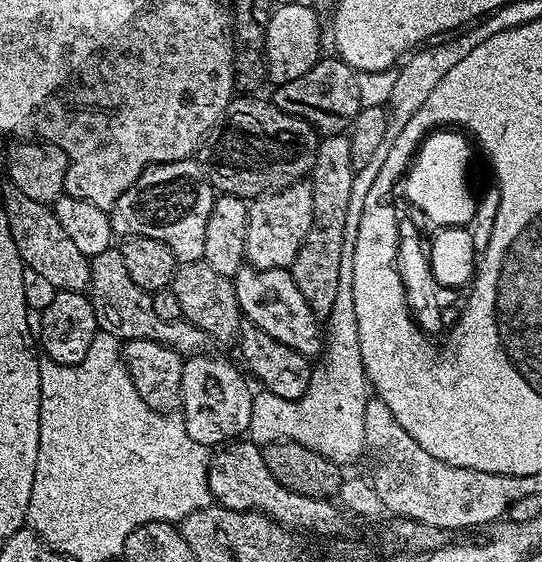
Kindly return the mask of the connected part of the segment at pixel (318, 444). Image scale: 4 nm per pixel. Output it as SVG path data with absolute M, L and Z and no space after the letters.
M338 271L338 296L326 318L326 337L332 342L327 342L326 352L319 358L320 366L313 368L300 398L289 399L267 391L253 396L250 437L261 447L274 441L293 441L344 467L347 461L365 452L366 405L370 398L362 347L358 343L358 315L354 315L354 277L348 277L348 273Z

